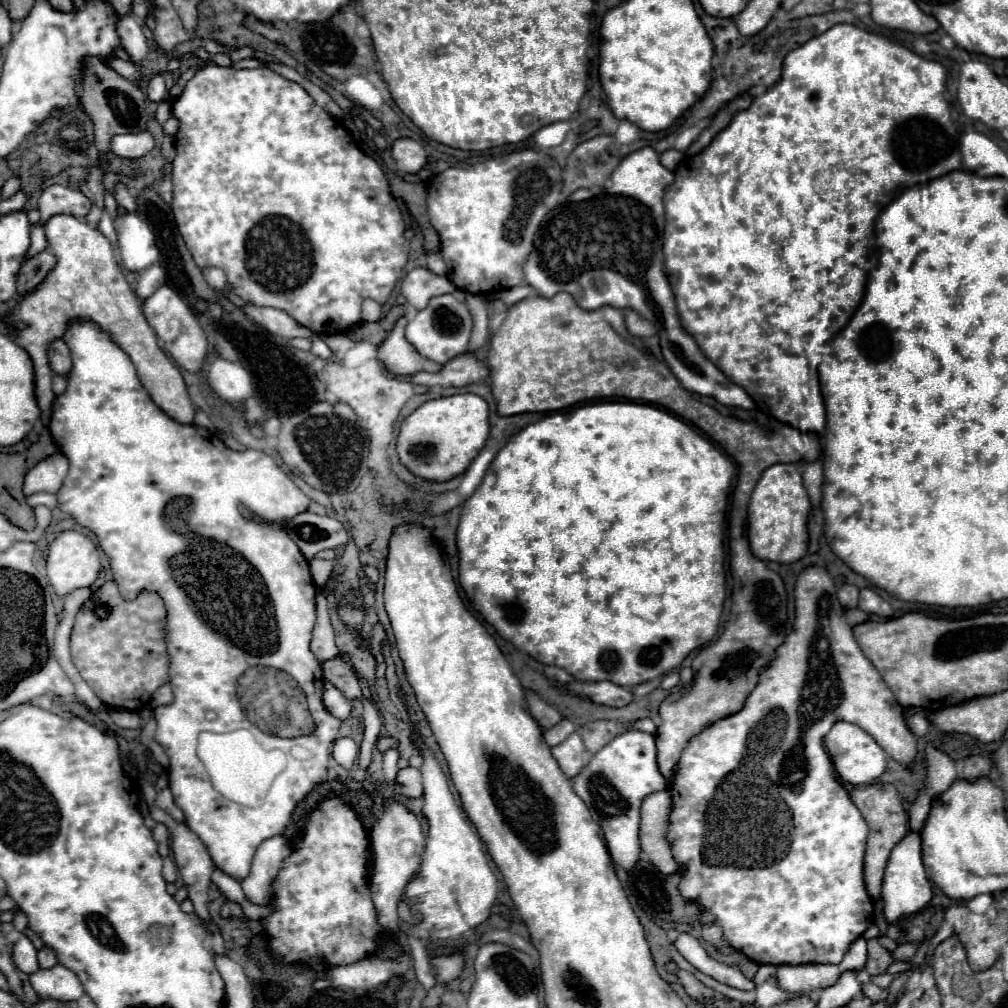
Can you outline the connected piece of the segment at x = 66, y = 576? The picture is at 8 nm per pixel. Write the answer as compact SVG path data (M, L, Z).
M64 530L56 536L56 540L50 544L50 552L48 552L48 580L54 586L56 594L64 596L76 588L82 586L92 586L98 572L100 572L100 552L94 546L94 542L84 536L78 530Z

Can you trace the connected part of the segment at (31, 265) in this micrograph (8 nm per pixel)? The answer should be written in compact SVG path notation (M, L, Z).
M42 250L34 258L26 260L18 274L18 298L24 296L28 290L34 290L36 284L46 278L48 270L52 270L52 266L56 266L56 258L50 250Z

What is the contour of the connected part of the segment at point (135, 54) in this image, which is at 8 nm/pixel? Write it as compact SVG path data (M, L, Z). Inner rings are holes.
M116 14L116 18L116 32L120 36L122 48L128 52L128 60L140 64L148 52L148 44L140 24L132 14Z

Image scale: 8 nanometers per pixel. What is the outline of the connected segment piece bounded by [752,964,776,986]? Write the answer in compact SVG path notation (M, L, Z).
M760 964L760 968L758 968L758 972L756 972L756 976L754 976L752 982L758 986L764 980L768 980L770 976L774 976L774 972L776 972L776 966L774 964Z

